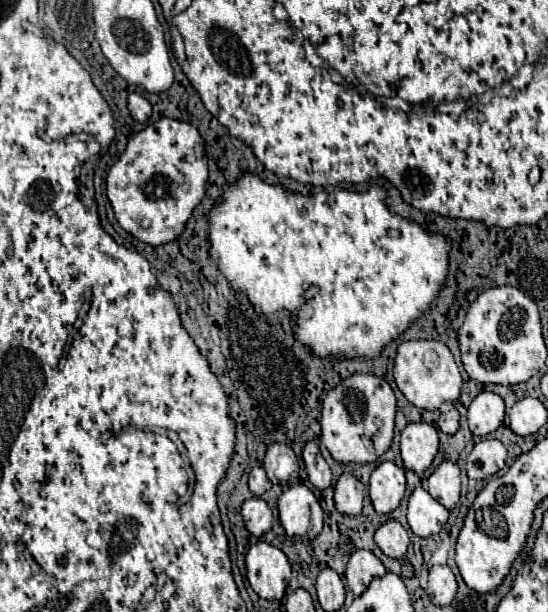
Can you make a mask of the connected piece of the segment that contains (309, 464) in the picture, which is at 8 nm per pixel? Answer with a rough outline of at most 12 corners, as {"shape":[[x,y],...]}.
{"shape":[[317,441],[303,445],[307,477],[317,489],[331,485],[331,469]]}

